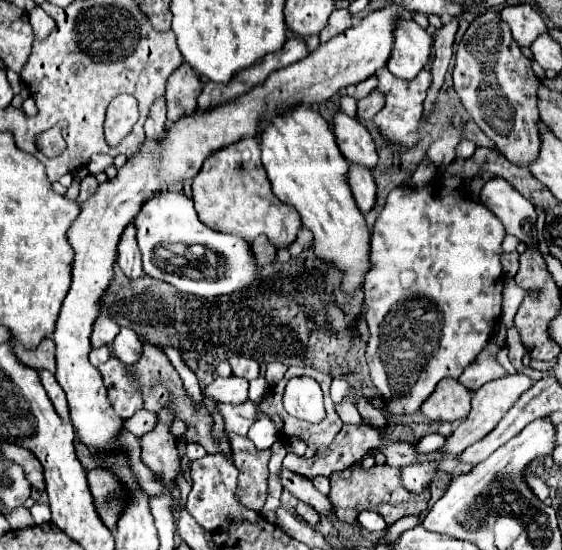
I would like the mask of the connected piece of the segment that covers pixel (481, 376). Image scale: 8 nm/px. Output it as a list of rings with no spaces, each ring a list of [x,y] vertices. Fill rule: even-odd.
[[[491,339],[489,345],[483,349],[483,353],[477,357],[475,363],[471,363],[463,375],[459,377],[461,385],[465,385],[469,391],[477,391],[481,385],[485,385],[487,381],[493,381],[497,377],[505,377],[505,369],[495,361],[499,347],[495,345],[495,341]]]

